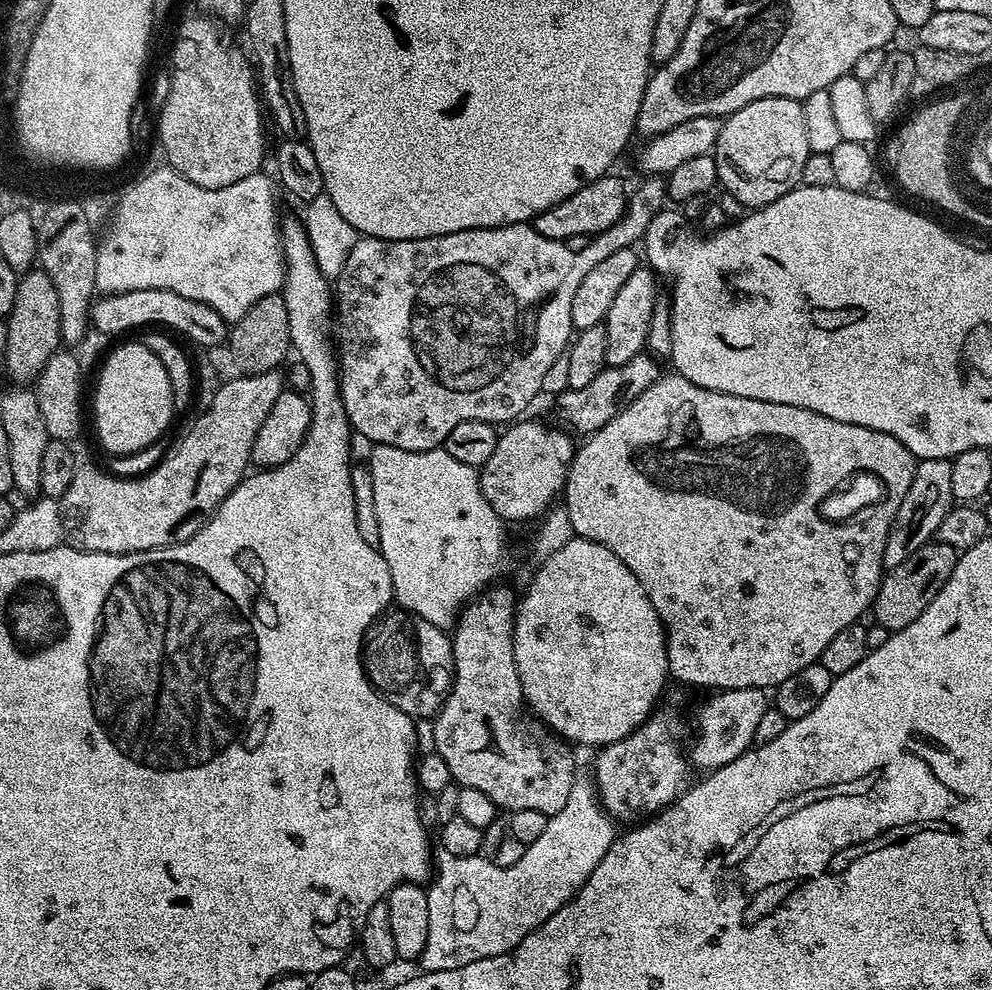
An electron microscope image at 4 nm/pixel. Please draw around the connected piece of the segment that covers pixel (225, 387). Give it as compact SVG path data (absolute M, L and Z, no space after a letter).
M279 371L253 376L236 374L233 380L225 379L218 394L214 394L214 398L207 401L205 408L208 409L189 426L188 433L165 454L164 461L145 476L132 476L129 480L123 480L122 477L111 476L100 468L77 467L74 482L70 482L70 490L66 490L62 497L63 511L70 517L66 524L67 539L86 552L106 554L169 548L172 544L189 540L208 523L212 513L244 479L250 468L254 438L258 438L258 426L266 422L266 414L270 414L274 402L278 402L280 393L285 391L285 388L285 377Z

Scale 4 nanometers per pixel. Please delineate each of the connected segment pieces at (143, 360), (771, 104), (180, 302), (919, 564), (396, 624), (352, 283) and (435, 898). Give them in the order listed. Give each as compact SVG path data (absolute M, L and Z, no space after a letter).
M142 342L120 344L104 360L104 369L96 380L96 436L108 452L116 456L128 456L131 452L140 452L148 448L168 428L174 417L170 378L166 378L166 369Z
M758 98L758 102L750 102L742 106L742 110L723 117L714 149L716 178L719 187L734 194L738 202L744 204L745 209L765 208L767 204L782 198L800 184L802 165L806 163L808 154L806 121L802 115L801 101L790 98Z
M130 290L101 295L90 309L90 324L95 331L97 328L108 336L132 332L135 328L144 330L149 326L159 326L164 330L177 328L185 341L193 340L204 348L216 348L230 336L229 325L216 310L202 302L182 298L182 294L174 294L170 290Z
M939 542L923 544L902 566L894 566L887 569L883 580L880 581L880 588L876 591L876 598L870 609L875 623L888 628L889 633L902 630L930 606L930 602L942 590L942 586L950 578L958 559L958 553L954 546L946 546Z
M403 610L395 611L389 611L375 625L371 635L367 637L362 649L364 673L372 681L373 688L384 699L389 700L394 706L398 706L398 710L402 710L406 715L413 718L435 717L440 707L443 706L448 691L452 689L452 672L454 670L452 637L445 629L426 622L426 618L418 618Z
M648 176L644 181L637 186L636 192L634 191L629 195L628 207L625 208L622 218L610 226L610 230L602 230L597 236L592 237L590 246L581 253L571 251L565 241L551 240L550 238L542 238L542 234L538 234L538 230L531 224L505 224L501 228L471 228L470 230L462 230L461 232L447 232L441 236L434 238L418 238L417 240L379 240L373 236L366 236L357 239L354 250L350 250L350 258L346 258L346 266L342 266L339 276L334 280L334 316L338 321L338 371L340 374L340 397L346 406L346 414L348 415L348 422L352 425L353 429L361 432L366 437L370 438L373 445L385 444L386 446L398 446L398 450L410 450L411 452L425 452L431 448L441 447L446 438L446 434L450 434L450 430L454 430L454 426L458 426L458 422L486 422L493 426L508 426L513 423L517 418L523 417L524 412L532 404L532 399L536 395L541 395L542 378L546 375L546 370L549 370L553 365L554 360L558 358L558 354L566 351L573 335L574 329L572 326L572 319L570 318L570 306L574 302L574 293L578 291L578 286L582 282L582 278L586 278L586 274L590 274L590 270L594 270L594 266L598 266L598 262L603 262L610 254L616 253L617 250L623 248L630 248L640 243L647 237L648 227L650 222L654 222L654 218L659 212L665 211L666 197L668 194L667 183L661 177Z
M580 746L575 749L576 777L570 786L570 798L562 810L548 817L546 834L525 847L522 858L514 866L494 866L494 862L479 856L455 856L440 850L434 856L434 875L427 885L428 917L430 934L426 934L426 946L418 957L418 964L424 972L438 970L458 970L458 966L470 966L482 958L494 958L506 954L526 938L550 914L554 914L566 902L576 897L576 891L594 874L594 866L606 858L606 850L616 840L617 825L611 816L604 811L600 797L596 794L594 776L594 752L591 747Z

